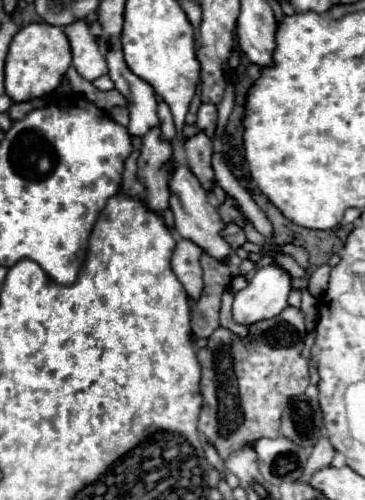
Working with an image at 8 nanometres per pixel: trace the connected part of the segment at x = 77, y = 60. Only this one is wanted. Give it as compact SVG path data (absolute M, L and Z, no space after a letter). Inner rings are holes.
M75 21L75 23L67 25L65 35L71 43L73 67L77 69L77 73L83 79L95 81L97 77L107 73L107 63L105 63L105 57L99 49L99 43L91 35L89 27L83 21Z

